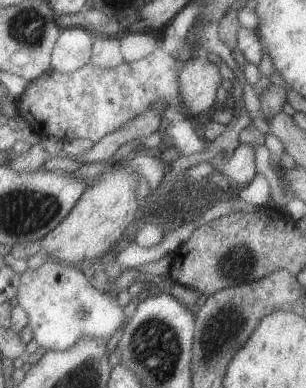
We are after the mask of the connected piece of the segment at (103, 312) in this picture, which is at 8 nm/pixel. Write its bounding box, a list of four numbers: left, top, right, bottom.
[16,260,123,351]

